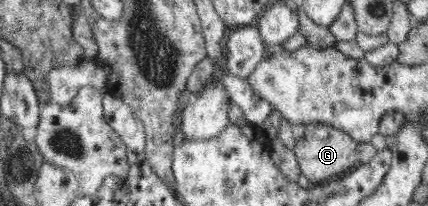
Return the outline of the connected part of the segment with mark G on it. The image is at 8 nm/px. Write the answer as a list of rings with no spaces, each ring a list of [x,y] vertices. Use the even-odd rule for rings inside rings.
[[[310,123],[305,126],[305,134],[295,143],[293,150],[297,157],[301,173],[310,184],[325,182],[328,178],[338,177],[344,171],[353,168],[356,162],[356,148],[358,143],[345,131],[336,129],[334,126],[322,123]]]

